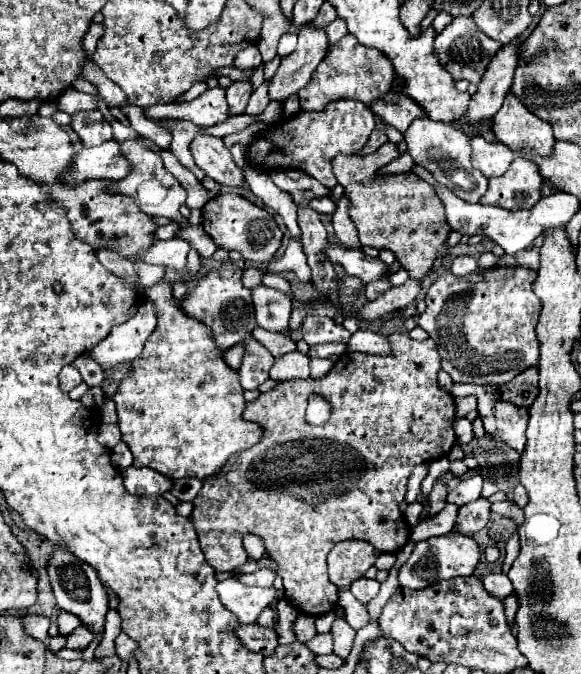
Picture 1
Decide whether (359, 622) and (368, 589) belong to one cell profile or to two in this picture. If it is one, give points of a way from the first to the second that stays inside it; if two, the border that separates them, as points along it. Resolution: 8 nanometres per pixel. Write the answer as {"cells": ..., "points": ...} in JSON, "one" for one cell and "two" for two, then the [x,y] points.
{"cells":"two","points":[[349,590],[356,597],[356,600],[358,600],[358,602],[361,602],[362,604],[366,605]]}

